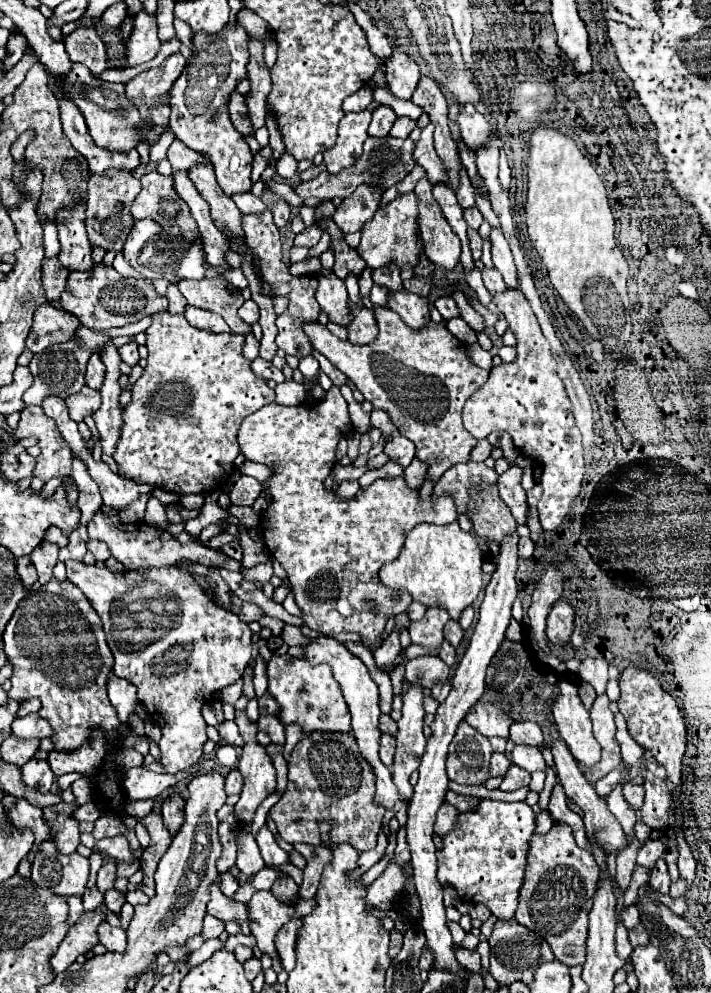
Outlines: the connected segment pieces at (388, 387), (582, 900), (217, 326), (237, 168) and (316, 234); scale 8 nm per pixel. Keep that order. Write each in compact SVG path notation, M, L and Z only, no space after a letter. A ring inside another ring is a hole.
M373 306L373 312L379 334L365 346L339 340L319 322L303 324L303 332L309 336L313 348L355 382L373 408L381 408L391 416L401 436L415 444L415 456L429 466L429 478L439 480L451 466L469 462L477 438L465 432L461 410L467 398L485 384L489 372L469 360L465 344L445 324L429 322L425 328L413 330L385 306Z
M555 824L549 834L533 836L525 868L525 882L519 896L515 920L525 928L539 932L551 946L555 958L567 966L585 962L587 914L593 904L599 866L591 852L575 844L567 824Z
M187 306L185 308L185 318L191 326L197 326L201 330L211 330L211 332L231 332L229 326L225 324L225 320L213 312L195 308L195 306Z
M225 26L223 32L217 32L217 36L205 36L205 32L193 32L191 58L185 64L185 72L181 72L181 76L173 84L173 92L169 92L169 108L171 108L169 128L173 130L177 140L181 140L191 150L209 158L209 162L213 164L217 182L227 196L251 190L253 154L251 154L245 138L233 128L233 122L229 120L229 108L227 108L229 96L231 96L231 92L235 92L237 82L247 78L247 68L245 68L249 62L247 40L249 40L249 36L243 26Z
M313 224L313 226L305 228L301 234L295 236L295 246L307 246L307 248L311 248L311 246L315 246L321 240L321 234L323 234L321 228L317 224Z

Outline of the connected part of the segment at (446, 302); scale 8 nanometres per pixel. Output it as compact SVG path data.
M449 296L437 298L437 300L435 300L435 308L439 310L439 314L441 314L445 320L451 320L451 318L457 318L457 316L459 316L459 308L457 308L455 300L449 298Z

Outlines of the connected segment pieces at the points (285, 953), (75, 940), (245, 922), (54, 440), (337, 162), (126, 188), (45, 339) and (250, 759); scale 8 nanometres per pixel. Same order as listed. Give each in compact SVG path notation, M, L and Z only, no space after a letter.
M289 920L287 924L281 926L281 932L277 932L277 954L281 956L283 970L293 970L295 966L295 938L297 930L301 928L301 920Z
M101 908L85 910L81 914L81 918L69 928L65 940L61 942L57 954L51 960L51 966L53 966L55 974L65 972L67 966L71 966L77 960L77 956L89 952L95 944L99 944L97 926L105 920L107 918L105 918L105 912Z
M215 882L211 886L211 900L207 904L207 912L215 918L219 918L221 922L237 922L241 926L243 934L249 934L249 918L247 918L247 908L245 904L233 902L227 896L223 896L223 892L219 890L219 882Z
M27 406L21 412L19 428L15 430L15 434L23 438L33 434L39 440L41 454L37 456L33 476L41 478L43 482L51 480L53 476L69 476L73 454L65 440L61 440L61 432L53 424L53 420L45 418L39 406Z
M369 110L343 116L339 124L339 136L337 136L335 146L323 154L325 166L329 172L337 174L339 170L355 164L355 160L361 156L369 124L371 124Z
M105 172L105 176L91 174L87 190L87 234L93 246L101 246L105 250L115 250L115 252L123 250L123 244L135 224L131 214L131 204L139 188L141 182L131 172Z
M41 304L41 308L37 308L33 318L33 328L27 338L27 348L33 354L39 354L43 352L43 348L69 342L73 340L75 330L79 326L81 322L77 316L65 310L57 310L51 304Z
M235 712L235 724L245 740L241 758L237 762L237 768L245 776L245 786L239 802L235 804L235 814L247 826L251 824L257 806L275 790L275 768L265 748L257 742L257 724L251 722L245 712Z

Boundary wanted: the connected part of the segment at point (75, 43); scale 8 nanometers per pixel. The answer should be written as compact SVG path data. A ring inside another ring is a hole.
M79 26L75 32L63 38L63 44L71 56L71 62L85 64L93 74L101 74L103 70L109 68L107 64L107 54L105 54L105 44L97 36L95 28L91 26Z

